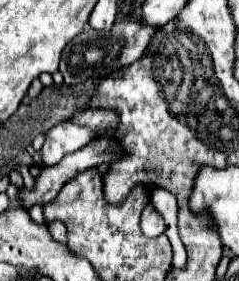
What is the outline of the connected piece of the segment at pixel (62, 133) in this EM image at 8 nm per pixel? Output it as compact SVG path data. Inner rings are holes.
M66 121L52 127L46 133L46 141L42 145L42 165L56 165L66 153L74 153L88 145L96 133L90 127Z

